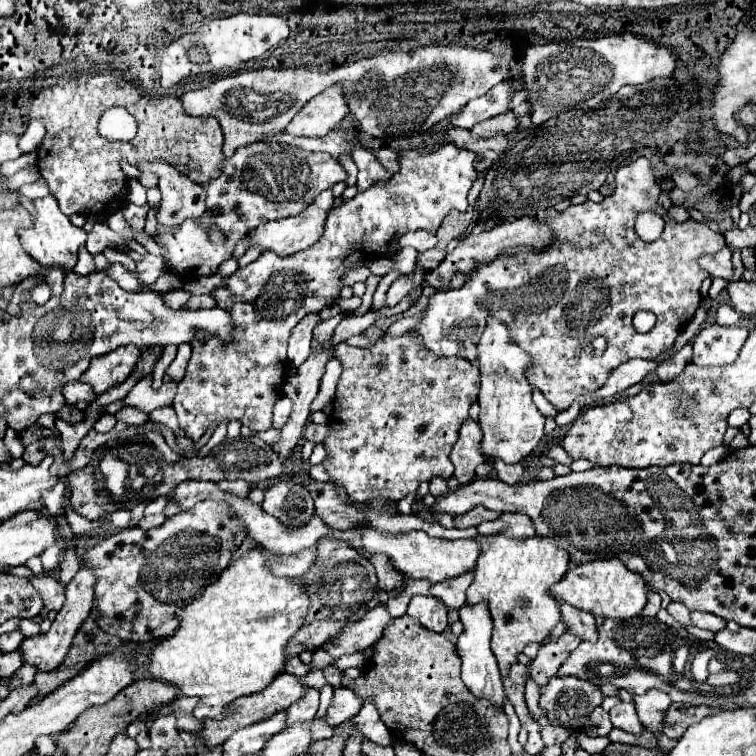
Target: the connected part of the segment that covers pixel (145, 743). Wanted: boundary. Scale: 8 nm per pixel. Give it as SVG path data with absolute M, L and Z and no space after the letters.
M142 720L132 722L132 724L126 728L126 734L128 734L130 738L134 738L140 748L150 748L150 746L152 746L152 742L150 742L150 738L148 738L148 728L146 728L146 724L144 724Z

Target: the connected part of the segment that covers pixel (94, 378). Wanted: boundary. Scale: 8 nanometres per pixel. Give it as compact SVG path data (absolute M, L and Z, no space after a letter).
M126 346L114 352L108 352L104 356L92 358L90 368L82 374L80 380L84 384L90 384L92 390L100 396L108 388L122 384L130 376L138 356L140 356L140 350L136 350L134 346Z

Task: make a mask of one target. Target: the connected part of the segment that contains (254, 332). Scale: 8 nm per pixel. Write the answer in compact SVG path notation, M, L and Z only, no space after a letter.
M440 144L434 146L430 152L408 150L400 154L402 170L394 174L392 180L376 184L364 192L358 192L352 200L342 202L340 206L330 210L326 220L326 230L314 246L286 258L274 252L264 252L256 262L228 276L224 286L218 286L212 292L212 296L216 298L216 306L224 308L232 316L232 322L236 324L236 336L232 336L234 340L216 340L216 336L204 336L204 332L200 332L200 336L196 336L196 340L190 342L192 358L188 362L186 376L178 382L178 392L172 404L186 438L196 442L204 436L204 432L212 424L222 424L232 420L256 432L270 430L272 408L274 402L282 396L282 386L288 376L286 346L288 346L290 330L306 314L320 312L322 308L338 300L340 276L346 274L346 270L352 264L364 260L364 256L392 256L398 250L398 238L402 234L420 228L428 228L430 234L436 234L444 216L450 214L450 210L466 210L468 190L478 178L478 172L472 166L474 158L476 156L472 152L462 150L456 144Z

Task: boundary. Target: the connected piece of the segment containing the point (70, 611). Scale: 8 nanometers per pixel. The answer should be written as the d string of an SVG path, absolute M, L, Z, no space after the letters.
M80 568L78 574L74 576L74 580L68 584L66 588L66 602L64 602L64 608L58 612L58 618L52 622L52 628L48 634L42 634L42 636L30 636L30 638L24 638L22 646L20 646L20 652L24 654L24 662L30 662L30 664L38 664L40 670L54 670L66 656L70 644L72 644L72 638L74 634L78 632L80 624L88 618L90 610L92 610L92 604L94 604L94 596L92 596L92 586L94 586L94 572L88 570L88 568Z

